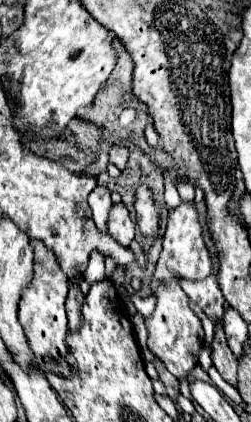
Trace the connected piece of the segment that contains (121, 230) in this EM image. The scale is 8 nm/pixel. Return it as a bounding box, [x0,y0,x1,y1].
[108,202,134,248]

